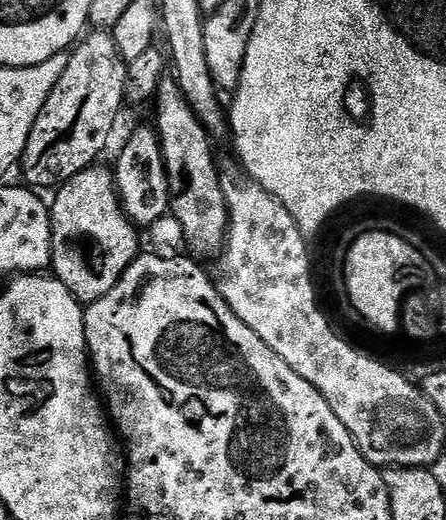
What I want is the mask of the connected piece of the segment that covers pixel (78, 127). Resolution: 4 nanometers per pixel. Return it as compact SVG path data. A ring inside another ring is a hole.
M90 30L72 48L67 69L63 69L59 85L51 89L51 97L47 97L47 105L43 105L21 154L19 171L25 174L24 182L30 188L56 188L74 171L96 160L93 158L108 145L117 114L126 106L126 66L110 32Z

